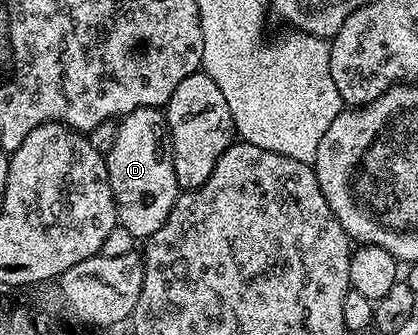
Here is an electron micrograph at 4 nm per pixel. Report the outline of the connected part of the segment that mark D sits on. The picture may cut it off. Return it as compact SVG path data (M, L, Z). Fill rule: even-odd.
M139 108L128 113L116 126L116 137L113 138L112 145L106 148L110 190L116 203L116 218L119 227L130 230L130 234L134 238L147 238L154 234L154 230L158 230L162 226L162 222L166 222L177 196L182 191L174 174L172 141L168 134L168 122L161 109Z

